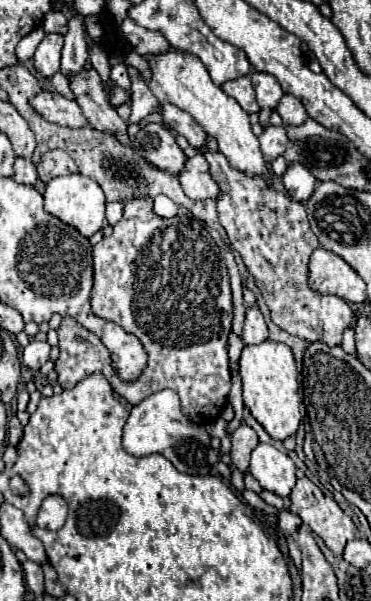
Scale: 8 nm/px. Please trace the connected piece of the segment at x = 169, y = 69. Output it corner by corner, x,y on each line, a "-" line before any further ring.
170,49
166,57
154,57
154,61
148,63
152,67
150,89
160,103
172,103
190,113
210,137
218,139
218,151
222,151
228,157
230,165
234,165
238,171
266,177
268,165
260,151
258,137
252,133
248,115
242,113
242,107
232,97
228,97
218,85
212,83
206,67
202,61
198,61
198,57

